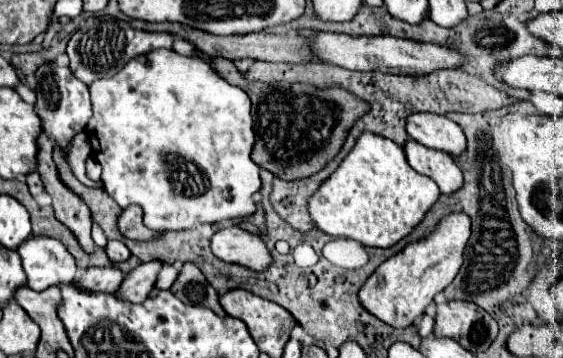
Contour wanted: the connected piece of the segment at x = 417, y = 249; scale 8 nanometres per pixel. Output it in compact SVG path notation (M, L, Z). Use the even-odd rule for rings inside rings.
M450 212L442 216L434 230L430 230L424 238L406 244L398 254L390 256L376 268L376 272L360 290L360 302L364 302L364 308L368 308L368 312L390 326L410 326L418 316L424 314L432 298L444 290L458 274L464 262L470 228L472 222L464 212Z

